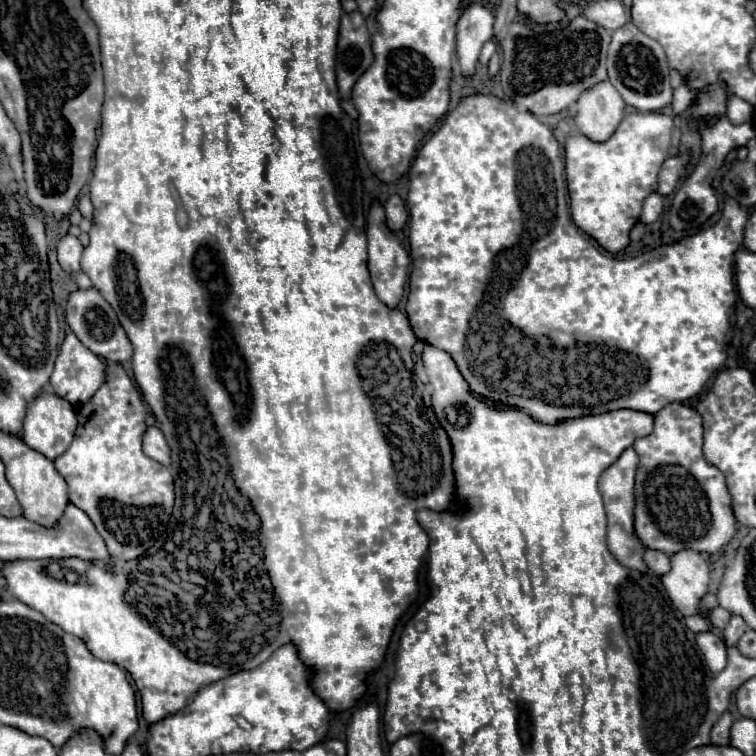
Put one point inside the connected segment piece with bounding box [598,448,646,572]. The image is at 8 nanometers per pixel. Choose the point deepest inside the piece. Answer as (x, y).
(616, 484)

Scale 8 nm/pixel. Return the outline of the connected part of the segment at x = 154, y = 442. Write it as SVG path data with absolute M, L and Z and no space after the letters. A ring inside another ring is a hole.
M158 426L146 428L146 432L142 436L142 448L144 448L144 454L148 454L152 460L162 462L166 466L170 464L170 448Z

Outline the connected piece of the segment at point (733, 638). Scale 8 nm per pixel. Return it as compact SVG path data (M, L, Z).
M732 616L728 626L724 628L724 642L726 642L726 646L734 646L738 642L738 638L746 632L746 628L748 626L746 626L742 616Z

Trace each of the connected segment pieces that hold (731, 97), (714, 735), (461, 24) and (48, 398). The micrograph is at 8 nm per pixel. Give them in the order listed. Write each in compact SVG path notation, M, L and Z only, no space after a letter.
M728 88L726 90L726 114L728 118L734 122L734 124L740 124L740 122L750 122L752 120L752 114L754 114L754 106L744 102L742 98L738 98L734 92L730 92Z
M730 712L722 714L722 718L714 724L714 728L712 728L712 732L710 732L712 744L716 744L716 746L728 746L728 742L730 742L730 726L732 726L732 722L734 722L734 718L732 718Z
M482 4L464 6L458 22L456 22L456 44L458 44L458 60L464 76L474 74L474 66L478 62L480 50L486 40L492 38L492 12Z
M42 392L42 394L38 394L38 398L34 398L34 402L28 408L28 414L24 420L24 438L22 440L32 450L44 454L50 460L56 460L72 444L76 428L78 428L78 416L76 416L74 406L70 406L70 402L66 402L64 398L58 398L52 392Z

